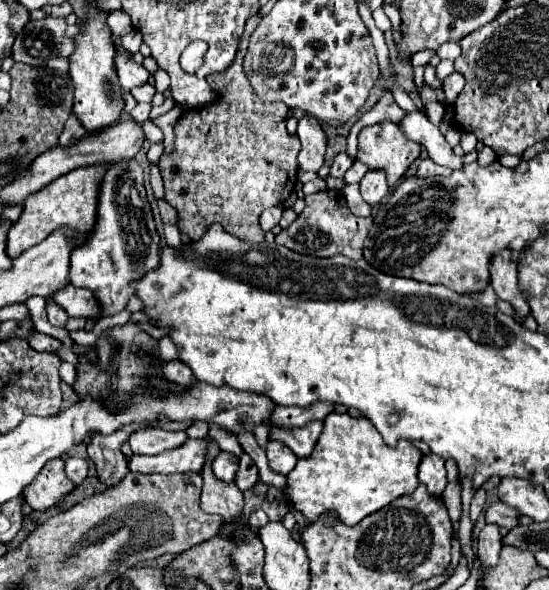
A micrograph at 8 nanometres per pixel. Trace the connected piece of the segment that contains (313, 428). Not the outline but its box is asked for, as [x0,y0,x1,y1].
[268,421,322,459]

